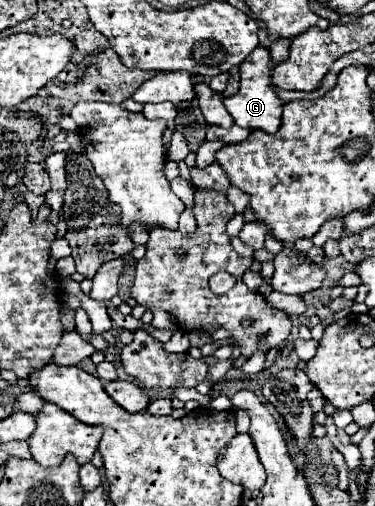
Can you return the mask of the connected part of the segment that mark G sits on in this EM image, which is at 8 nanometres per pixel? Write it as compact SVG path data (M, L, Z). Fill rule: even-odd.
M256 48L250 58L240 66L240 90L238 94L224 98L224 106L234 118L234 122L242 128L250 130L262 130L266 134L276 134L280 128L282 118L282 100L276 96L272 84L270 84L270 54L266 48Z

